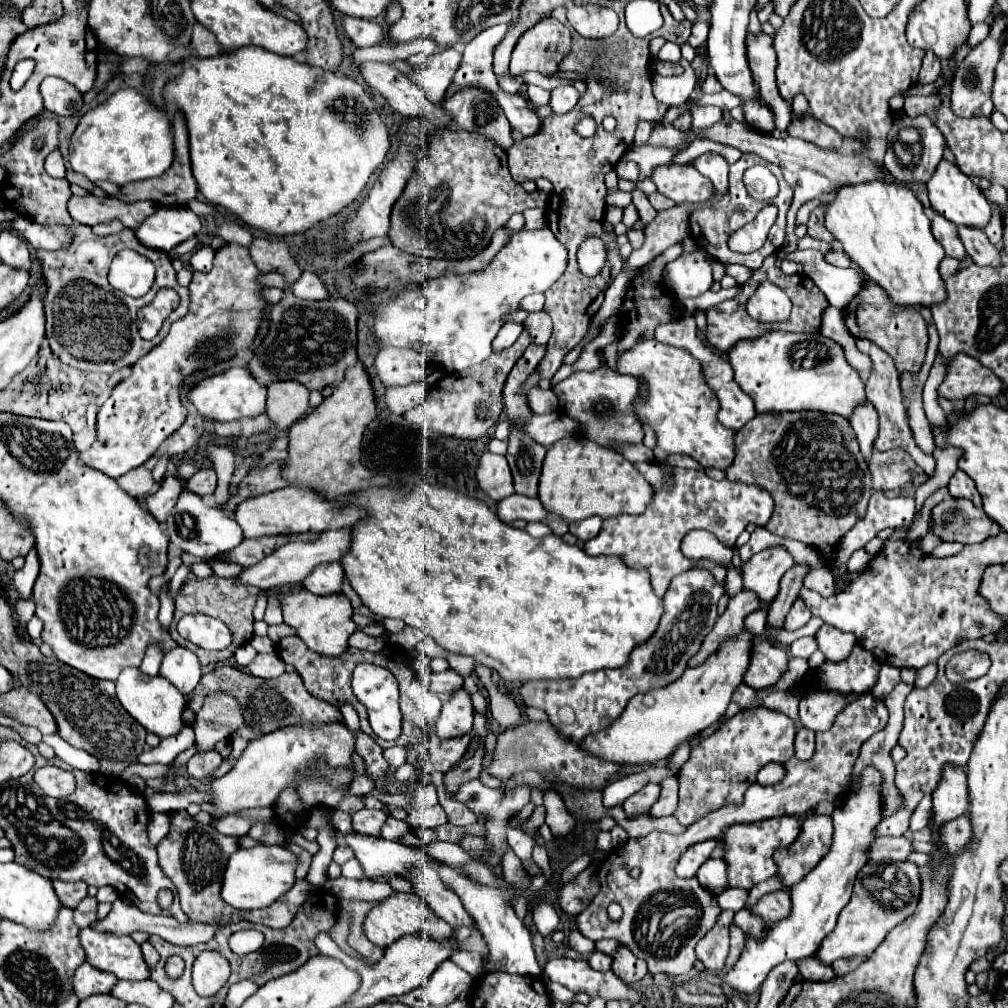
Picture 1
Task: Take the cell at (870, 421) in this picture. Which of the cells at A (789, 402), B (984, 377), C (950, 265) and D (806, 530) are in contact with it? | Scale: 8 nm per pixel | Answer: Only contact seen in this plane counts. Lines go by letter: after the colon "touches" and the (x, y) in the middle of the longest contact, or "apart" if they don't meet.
A: touches (855, 409)
B: apart
C: apart
D: touches (857, 442)

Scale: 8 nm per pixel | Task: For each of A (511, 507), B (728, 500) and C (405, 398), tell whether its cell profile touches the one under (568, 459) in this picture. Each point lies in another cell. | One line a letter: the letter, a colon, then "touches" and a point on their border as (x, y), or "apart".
A: touches (542, 505)
B: touches (647, 505)
C: apart

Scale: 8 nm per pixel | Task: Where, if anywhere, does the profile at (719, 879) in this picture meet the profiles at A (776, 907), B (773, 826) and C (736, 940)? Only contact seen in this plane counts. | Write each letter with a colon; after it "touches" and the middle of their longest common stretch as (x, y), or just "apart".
A: apart
B: touches (725, 871)
C: apart

